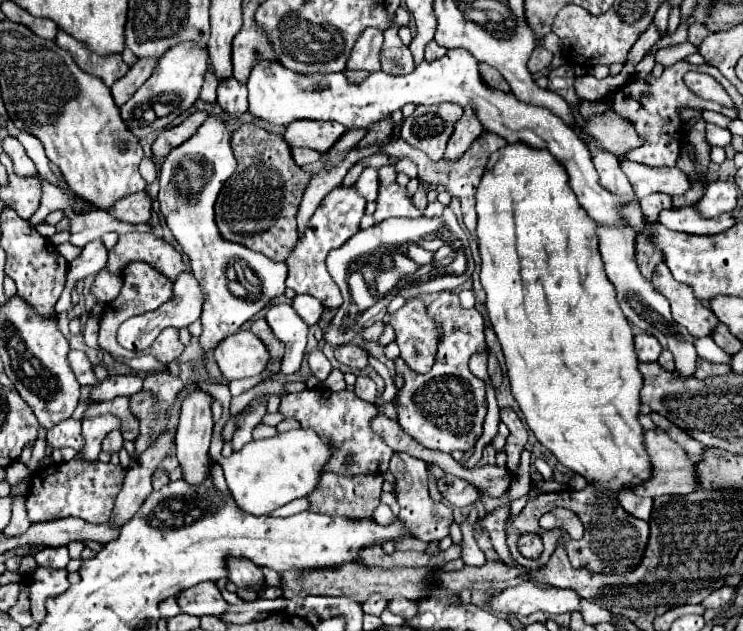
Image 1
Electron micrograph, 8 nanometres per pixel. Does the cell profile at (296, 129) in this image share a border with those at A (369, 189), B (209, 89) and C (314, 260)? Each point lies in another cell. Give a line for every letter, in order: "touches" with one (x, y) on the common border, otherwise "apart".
A: apart
B: apart
C: apart

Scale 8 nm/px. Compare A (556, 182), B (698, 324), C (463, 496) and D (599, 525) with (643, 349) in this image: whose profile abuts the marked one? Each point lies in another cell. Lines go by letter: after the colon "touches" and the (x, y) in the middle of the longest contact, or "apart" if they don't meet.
A: touches (634, 349)
B: apart
C: apart
D: apart

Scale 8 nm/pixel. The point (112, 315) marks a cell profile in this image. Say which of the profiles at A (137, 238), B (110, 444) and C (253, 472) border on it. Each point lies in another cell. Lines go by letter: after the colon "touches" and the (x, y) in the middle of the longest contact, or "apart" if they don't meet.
A: touches (150, 265)
B: apart
C: apart

